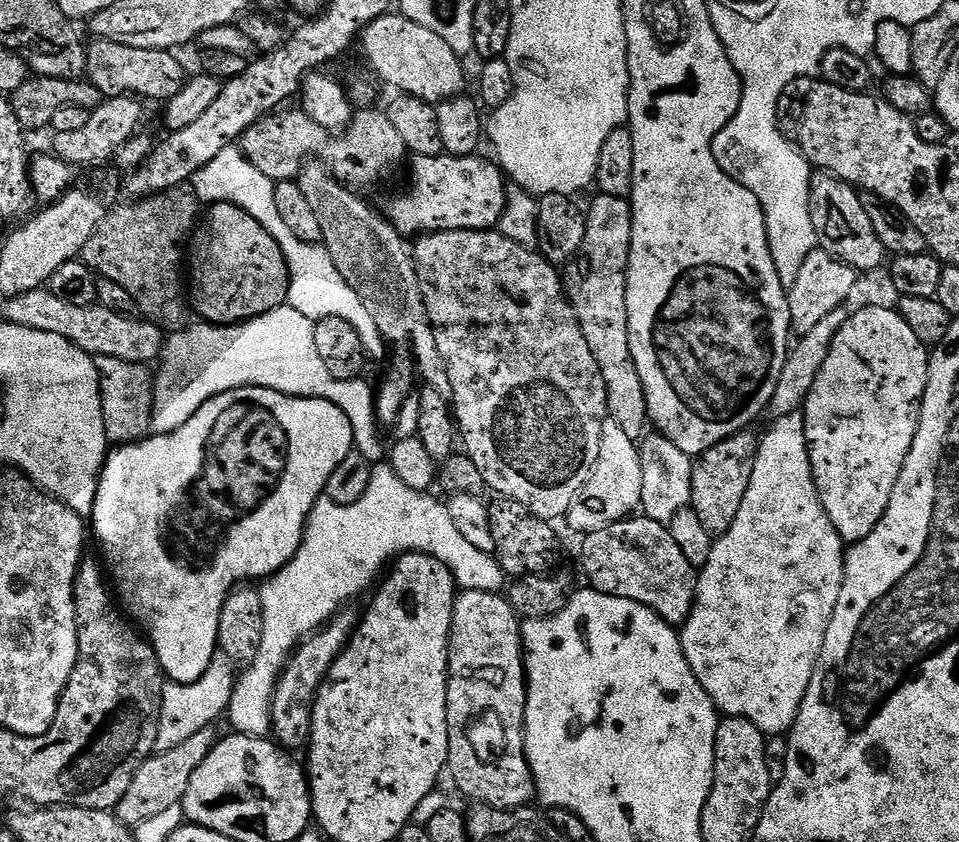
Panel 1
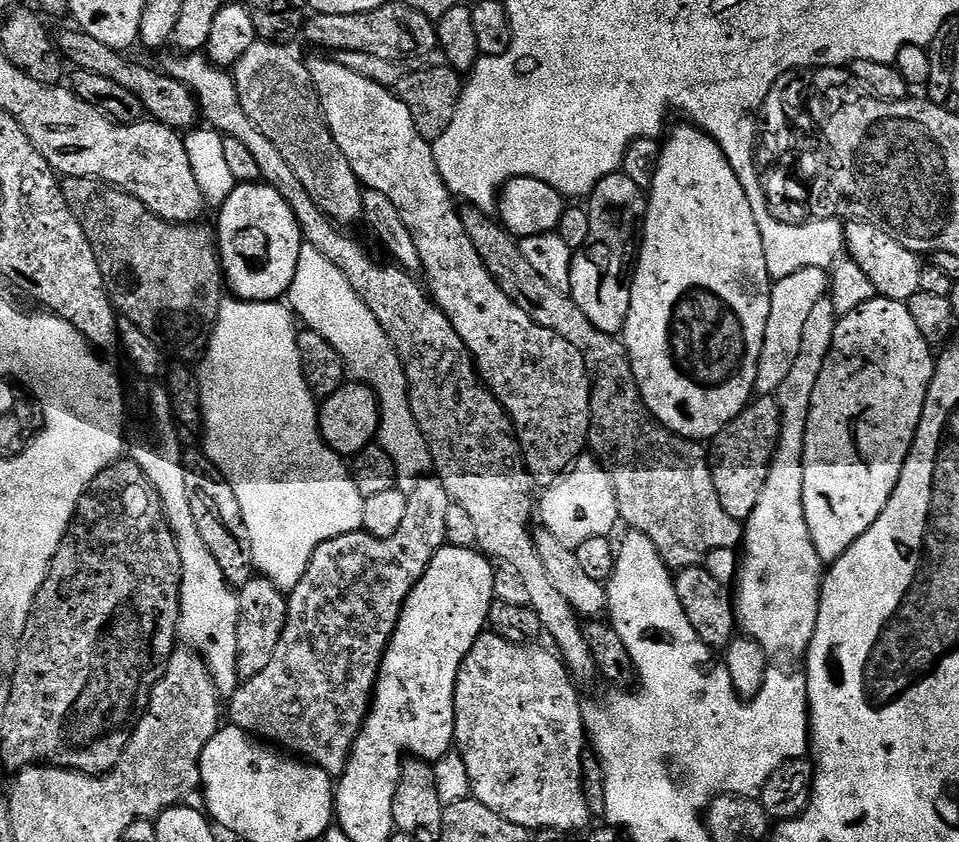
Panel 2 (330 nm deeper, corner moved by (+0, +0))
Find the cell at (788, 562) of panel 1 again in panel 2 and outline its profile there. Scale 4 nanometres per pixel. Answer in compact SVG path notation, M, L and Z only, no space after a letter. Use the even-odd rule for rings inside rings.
M825 298L814 305L806 326L802 329L802 350L798 350L798 359L786 382L782 382L778 393L780 402L780 445L776 448L776 457L772 459L770 474L766 478L766 486L762 488L762 498L758 498L758 506L750 513L744 524L740 571L736 574L734 585L734 607L739 631L756 640L769 657L800 656L808 651L814 638L814 626L818 622L820 609L820 585L824 578L826 565L818 558L818 550L814 550L814 542L810 538L810 526L806 526L806 514L802 510L802 470L804 469L804 443L806 442L806 422L810 414L810 398L814 398L814 386L818 382L818 374L822 374L822 366L826 366L826 358L834 342L834 330L838 317L831 299Z

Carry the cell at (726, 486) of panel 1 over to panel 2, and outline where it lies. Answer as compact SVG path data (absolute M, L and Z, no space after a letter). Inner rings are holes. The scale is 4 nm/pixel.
M775 395L753 399L748 407L741 410L710 444L710 463L714 490L718 490L718 502L730 518L744 522L758 506L762 488L770 474L772 459L780 445L780 402Z

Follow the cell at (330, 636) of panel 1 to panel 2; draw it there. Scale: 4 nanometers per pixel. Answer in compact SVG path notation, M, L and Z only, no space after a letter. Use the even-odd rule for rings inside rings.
M428 474L411 485L408 492L406 518L402 522L402 526L398 526L398 530L390 538L374 538L374 534L361 530L342 534L338 538L330 538L326 542L322 542L322 546L318 546L318 550L314 550L306 574L302 574L302 582L298 582L296 589L288 596L286 630L282 630L282 642L278 642L278 650L274 650L274 658L270 658L270 663L267 664L266 670L262 670L262 674L254 674L254 678L243 681L236 689L235 694L227 701L226 712L227 715L228 712L232 715L231 723L248 733L249 736L259 738L269 745L279 746L281 749L289 748L289 750L284 750L303 758L307 763L316 765L317 768L327 772L333 778L341 776L348 765L348 759L360 733L360 727L364 725L368 709L372 706L372 697L376 691L376 679L380 674L380 663L386 654L388 643L392 640L394 630L398 626L398 618L402 614L406 598L410 594L410 590L414 590L414 586L420 581L422 574L426 574L426 566L430 566L434 554L438 554L438 550L445 547L446 522L448 516L453 514L453 509L454 505L451 498L448 497L446 486L435 475Z

